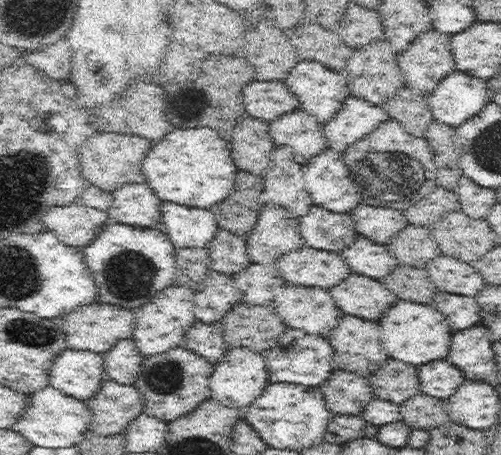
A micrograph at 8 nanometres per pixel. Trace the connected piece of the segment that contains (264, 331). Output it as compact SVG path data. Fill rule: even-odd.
M236 304L224 319L224 333L229 348L270 351L286 329L274 309L258 305Z

